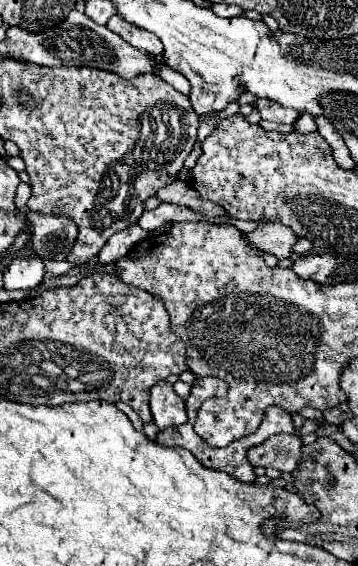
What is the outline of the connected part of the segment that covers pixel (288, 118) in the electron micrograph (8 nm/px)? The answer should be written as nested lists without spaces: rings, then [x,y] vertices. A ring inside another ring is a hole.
[[[257,98],[253,102],[253,108],[261,114],[261,120],[269,120],[269,122],[275,122],[275,124],[289,124],[291,126],[299,116],[299,112],[289,110],[289,108],[281,106],[281,104],[265,100],[265,98],[263,100]]]

